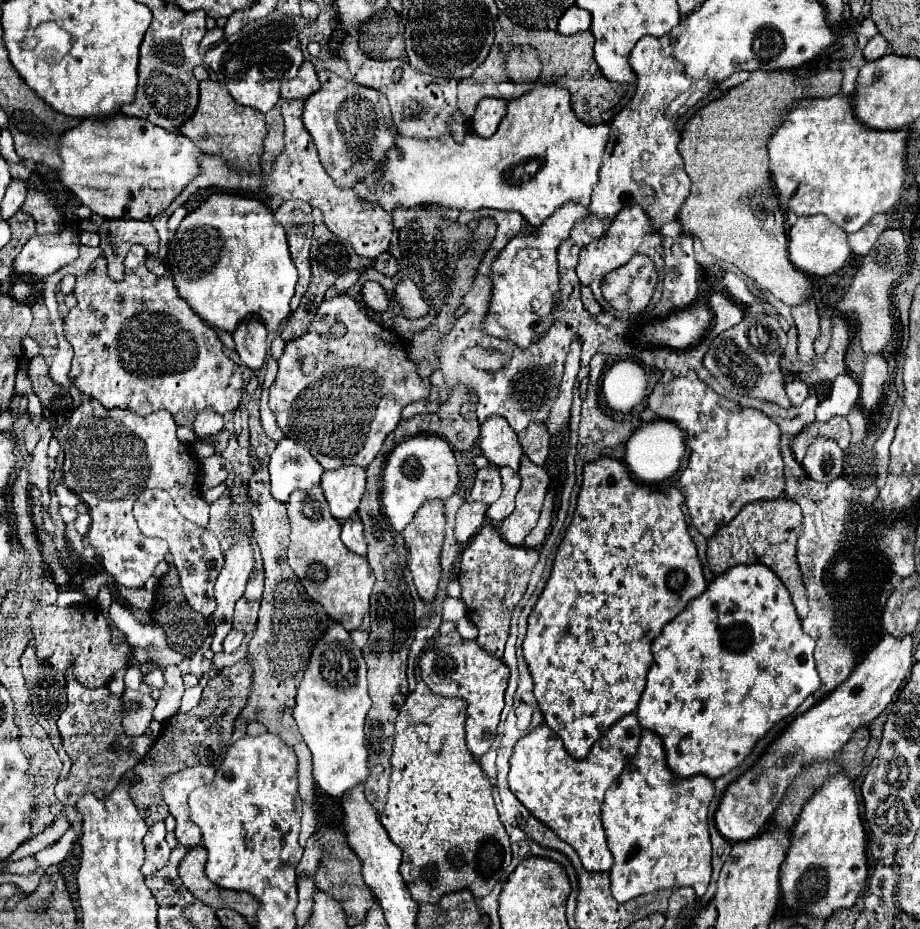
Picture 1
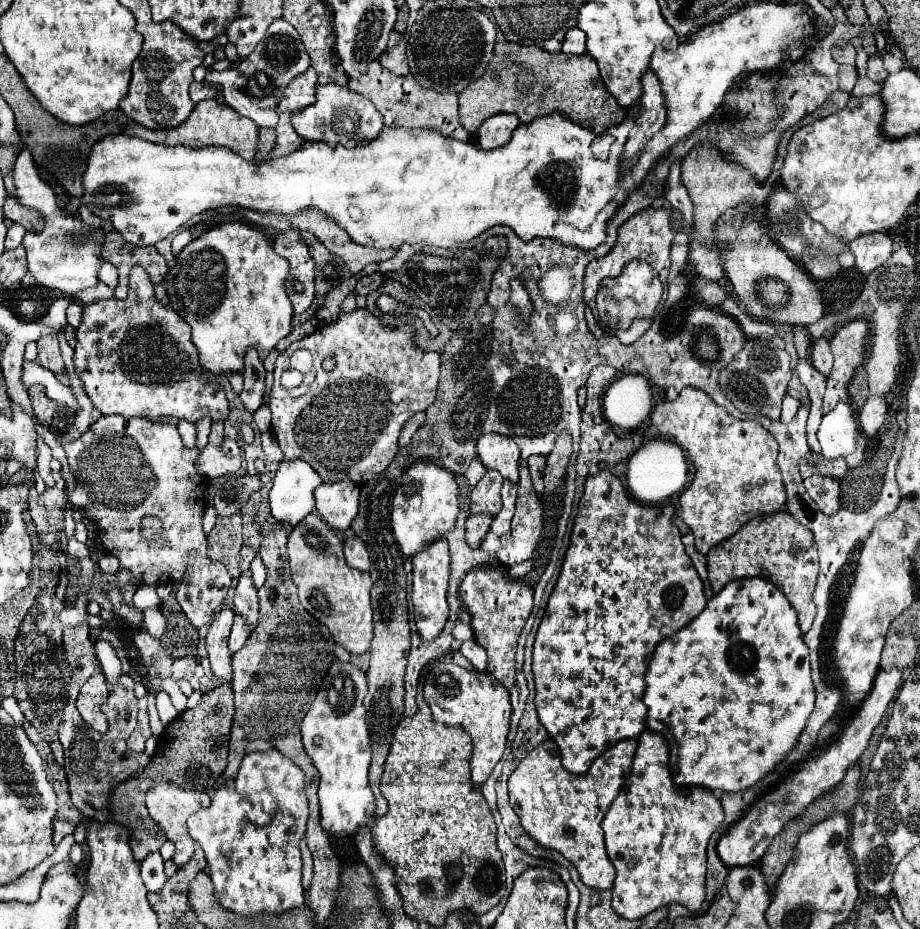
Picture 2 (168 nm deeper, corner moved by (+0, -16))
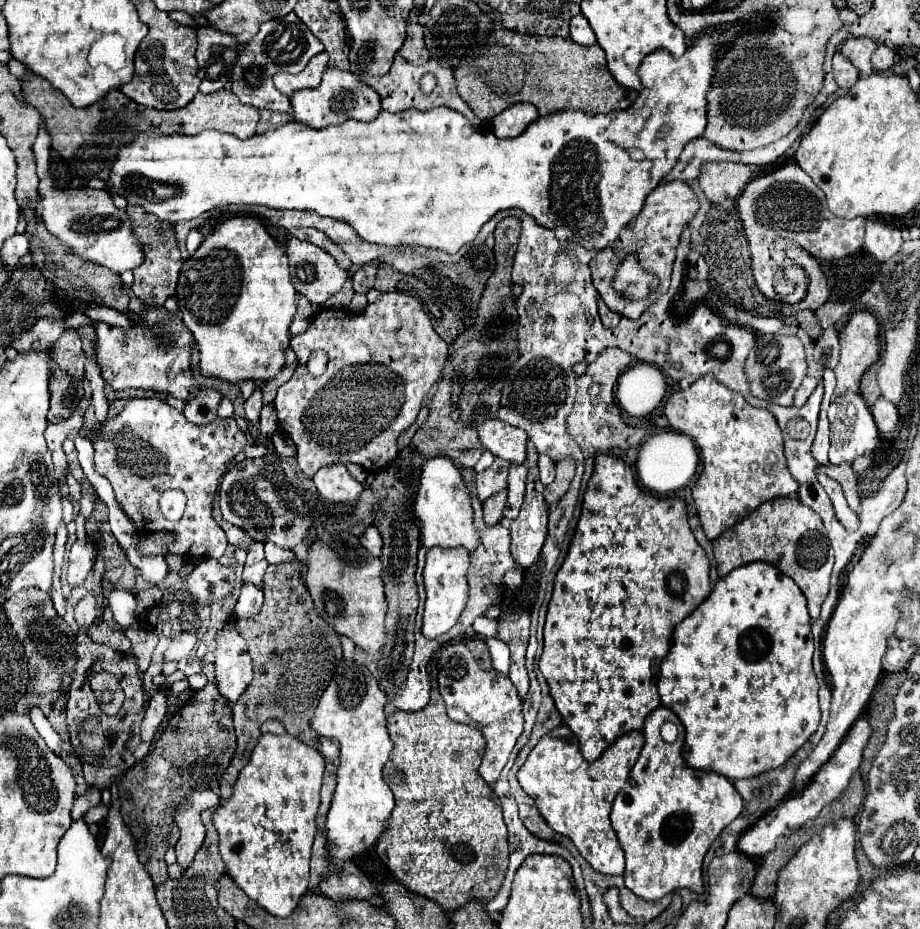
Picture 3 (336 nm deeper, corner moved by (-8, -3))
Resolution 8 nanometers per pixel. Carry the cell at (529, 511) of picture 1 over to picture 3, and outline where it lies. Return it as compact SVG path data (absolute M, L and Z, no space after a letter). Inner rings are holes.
M529 441L527 443L527 461L525 465L529 467L529 475L527 475L527 493L525 493L525 501L523 501L523 507L521 507L521 513L517 519L511 521L511 555L515 559L515 563L523 569L531 567L537 559L539 559L539 553L541 553L541 547L545 543L545 537L547 537L547 515L549 515L549 507L543 499L543 489L545 485L541 483L539 479L539 471L537 471L537 451L533 447L533 443Z

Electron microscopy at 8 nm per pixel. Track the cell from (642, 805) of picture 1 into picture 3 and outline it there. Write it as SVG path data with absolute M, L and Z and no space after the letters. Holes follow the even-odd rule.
M657 707L645 719L643 735L645 747L633 771L629 773L625 787L617 793L611 809L611 823L627 859L625 887L645 901L659 901L667 893L673 893L683 887L695 893L703 893L703 857L711 843L719 837L721 829L725 829L733 819L737 819L743 807L743 799L727 777L711 771L695 771L685 765L681 757L681 739L685 735L685 727L681 725L679 717L667 707ZM667 721L675 723L679 729L677 741L673 743L665 743L659 735L661 725Z

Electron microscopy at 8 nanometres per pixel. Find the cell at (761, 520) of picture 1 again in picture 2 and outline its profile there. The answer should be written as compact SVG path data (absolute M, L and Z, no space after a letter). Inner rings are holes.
M789 512L765 514L747 522L731 538L709 550L707 568L709 568L709 582L715 594L733 580L751 576L767 578L789 598L789 602L797 610L801 632L805 634L811 628L811 622L815 618L813 590L815 580L819 576L819 558L811 530L801 526Z

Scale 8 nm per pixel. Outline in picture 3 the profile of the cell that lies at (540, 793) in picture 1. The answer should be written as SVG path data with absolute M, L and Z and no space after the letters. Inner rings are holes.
M567 725L547 733L529 753L523 767L517 771L517 781L523 791L535 799L535 805L547 825L573 841L583 859L599 873L623 875L625 857L617 835L609 821L609 811L615 795L625 785L641 749L643 733L631 731L621 735L603 755L589 763L579 751L577 737Z

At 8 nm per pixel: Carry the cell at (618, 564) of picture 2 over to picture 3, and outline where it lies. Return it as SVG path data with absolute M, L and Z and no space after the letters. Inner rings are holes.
M599 453L595 457L595 469L593 475L589 479L587 491L583 495L583 509L581 509L581 517L569 547L569 553L561 565L561 569L555 575L555 587L553 587L553 597L547 609L547 621L545 621L545 647L543 647L543 655L539 659L539 669L549 685L551 697L555 701L557 711L561 713L563 721L567 723L567 727L577 735L579 739L579 747L583 753L583 759L587 761L595 761L599 759L599 755L619 737L625 735L629 731L641 729L645 717L655 711L661 705L659 693L657 693L657 679L659 679L659 665L663 661L663 657L669 651L669 643L671 643L671 633L673 627L677 623L681 623L689 613L693 613L711 593L711 581L709 581L709 559L705 555L705 551L699 547L699 543L695 541L689 523L687 523L687 509L685 509L685 501L679 497L653 497L651 493L643 493L635 481L635 473L633 469L621 461L615 459L611 455L603 455Z

